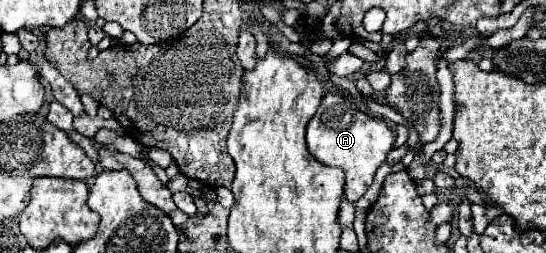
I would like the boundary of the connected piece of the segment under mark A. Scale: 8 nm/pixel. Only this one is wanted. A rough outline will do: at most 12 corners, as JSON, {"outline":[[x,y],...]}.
{"outline":[[328,93],[306,127],[356,203],[394,145],[386,121]]}

